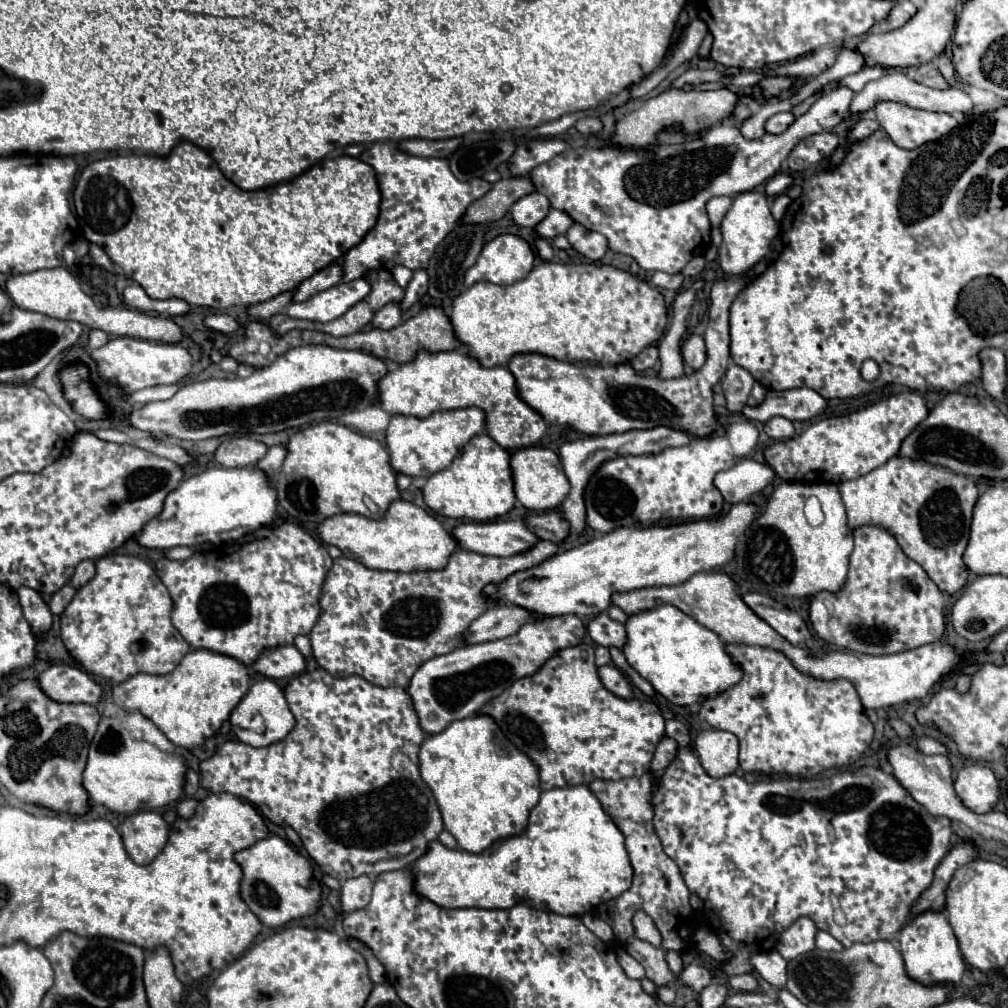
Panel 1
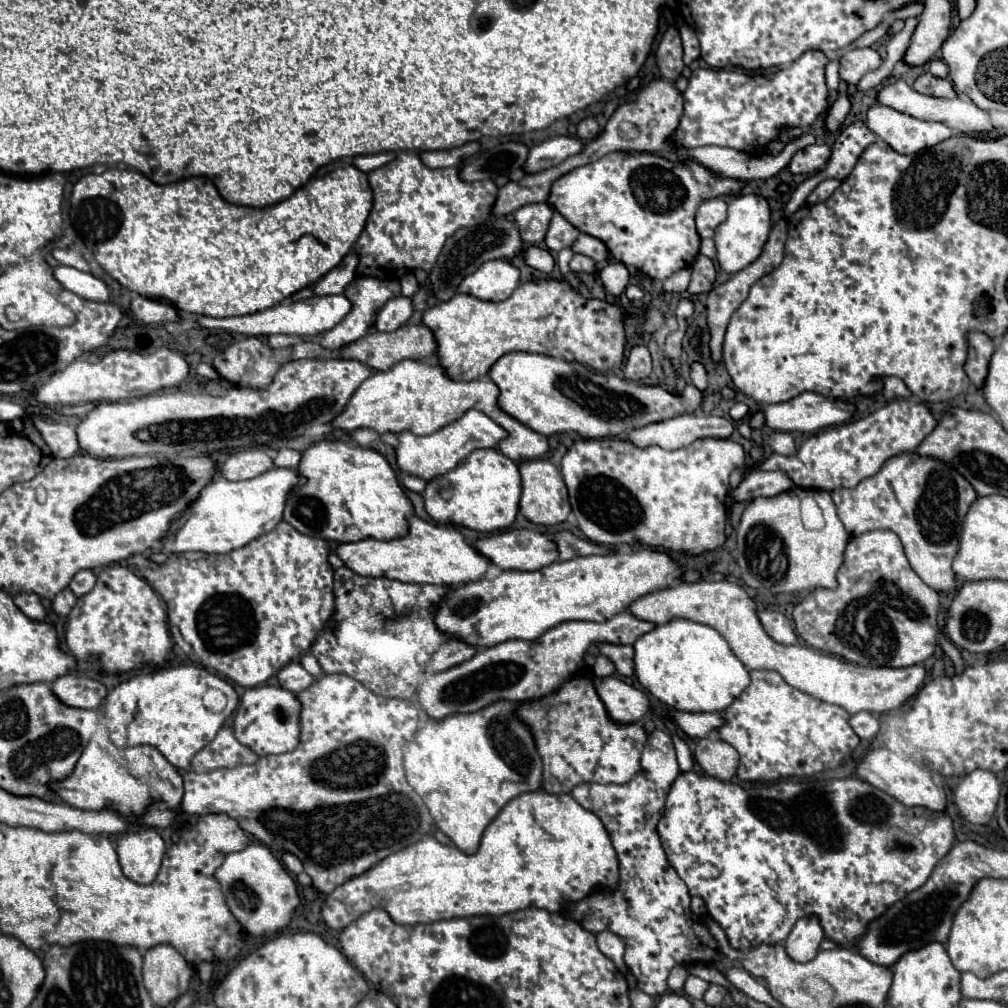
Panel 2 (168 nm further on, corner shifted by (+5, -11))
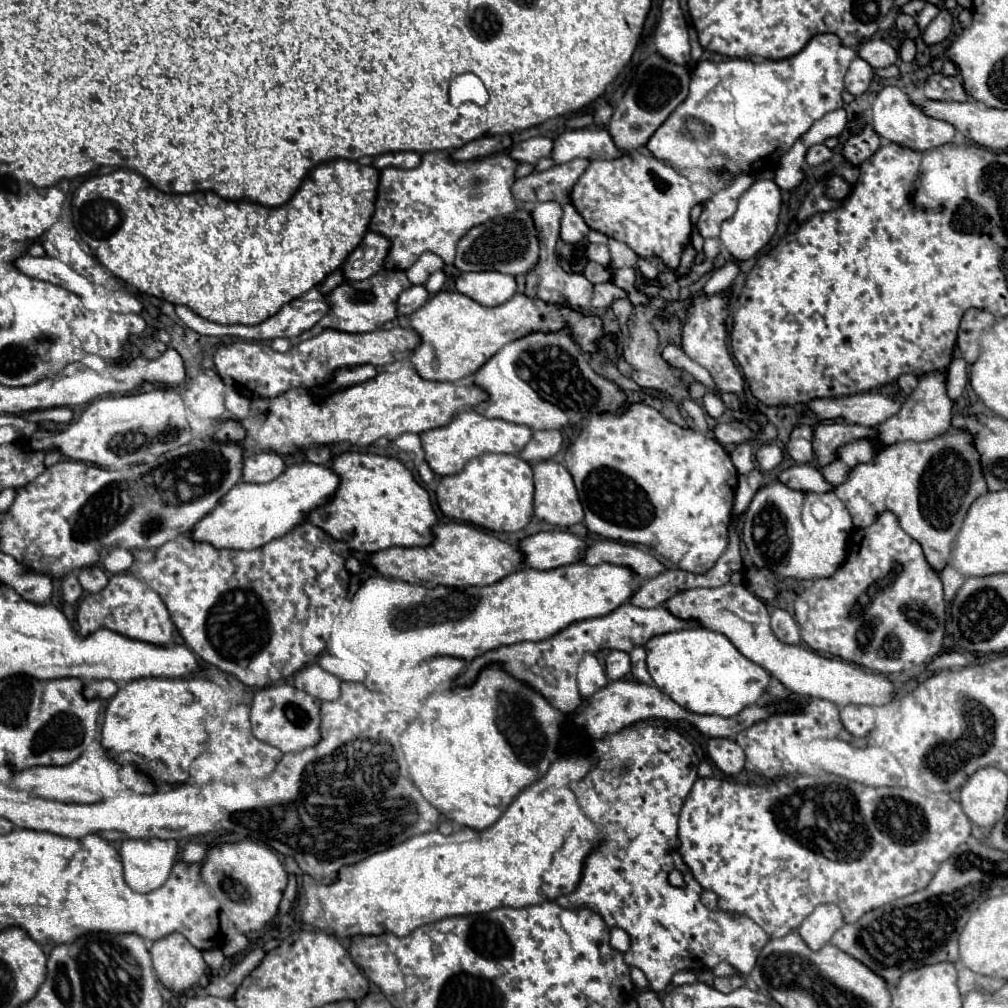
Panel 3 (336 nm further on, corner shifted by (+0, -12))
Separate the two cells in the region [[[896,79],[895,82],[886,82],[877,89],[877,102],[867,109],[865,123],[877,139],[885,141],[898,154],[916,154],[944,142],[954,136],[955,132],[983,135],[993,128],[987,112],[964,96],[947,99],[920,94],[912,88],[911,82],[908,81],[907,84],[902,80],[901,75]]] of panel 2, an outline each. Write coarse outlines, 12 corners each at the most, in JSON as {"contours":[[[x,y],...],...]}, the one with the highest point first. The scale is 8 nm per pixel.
{"contours":[[[898,75],[876,103],[954,132],[983,135],[987,112],[964,96],[920,94]],[[879,103],[866,126],[898,154],[916,154],[955,135]]]}

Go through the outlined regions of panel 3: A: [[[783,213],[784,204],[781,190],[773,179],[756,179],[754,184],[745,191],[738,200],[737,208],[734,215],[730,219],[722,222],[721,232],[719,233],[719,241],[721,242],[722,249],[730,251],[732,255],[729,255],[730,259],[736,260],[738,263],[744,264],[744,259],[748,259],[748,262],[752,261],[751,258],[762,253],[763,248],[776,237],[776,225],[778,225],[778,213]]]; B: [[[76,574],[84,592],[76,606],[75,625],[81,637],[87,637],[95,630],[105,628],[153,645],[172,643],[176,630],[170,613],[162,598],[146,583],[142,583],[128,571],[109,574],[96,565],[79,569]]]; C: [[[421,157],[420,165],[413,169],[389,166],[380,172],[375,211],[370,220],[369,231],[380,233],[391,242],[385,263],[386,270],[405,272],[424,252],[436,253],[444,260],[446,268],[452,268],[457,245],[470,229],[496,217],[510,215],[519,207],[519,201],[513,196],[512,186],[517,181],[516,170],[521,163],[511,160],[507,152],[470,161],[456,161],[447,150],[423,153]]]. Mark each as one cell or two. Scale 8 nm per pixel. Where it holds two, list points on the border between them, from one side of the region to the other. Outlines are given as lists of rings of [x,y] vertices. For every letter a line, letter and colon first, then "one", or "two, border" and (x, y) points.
A: one
B: two, border (109, 574), (107, 582), (100, 590), (84, 593)
C: one

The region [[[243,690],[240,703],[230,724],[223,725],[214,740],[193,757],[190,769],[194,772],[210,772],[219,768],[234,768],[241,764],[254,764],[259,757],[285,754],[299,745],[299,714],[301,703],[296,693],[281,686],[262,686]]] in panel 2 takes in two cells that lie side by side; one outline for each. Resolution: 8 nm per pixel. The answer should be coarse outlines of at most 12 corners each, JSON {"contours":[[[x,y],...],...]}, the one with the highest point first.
{"contours":[[[281,686],[241,692],[230,720],[260,757],[299,745],[301,703]],[[231,724],[193,757],[210,772],[254,764],[260,756],[236,740]]]}

